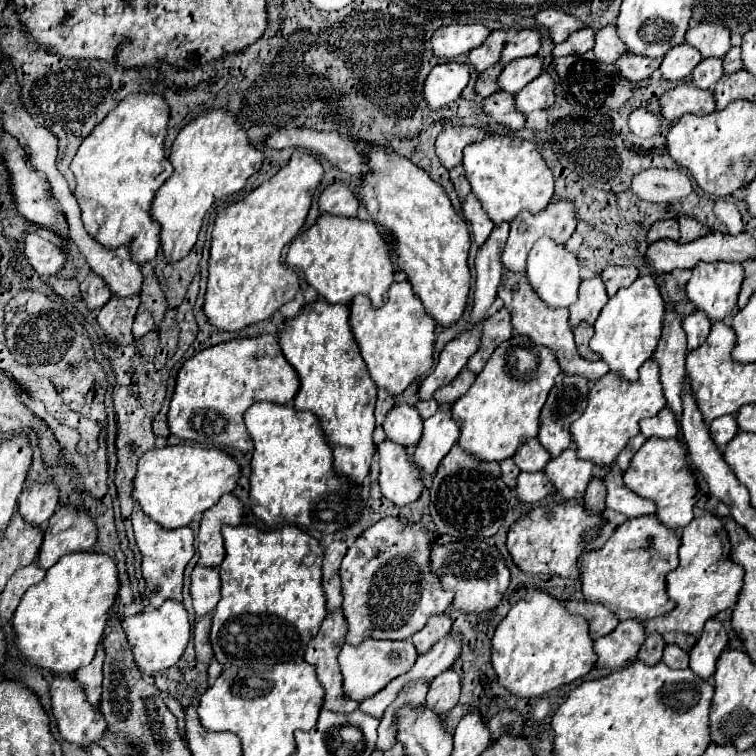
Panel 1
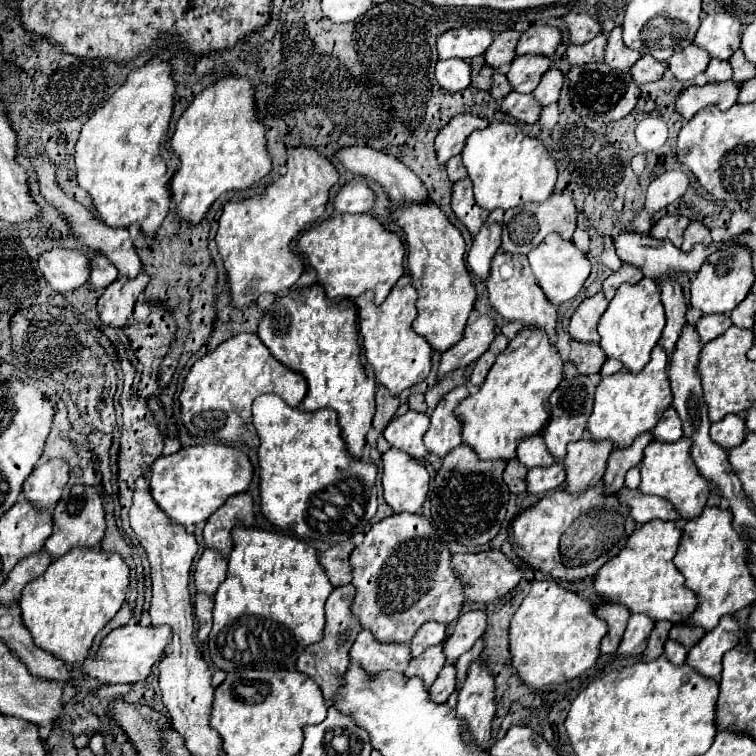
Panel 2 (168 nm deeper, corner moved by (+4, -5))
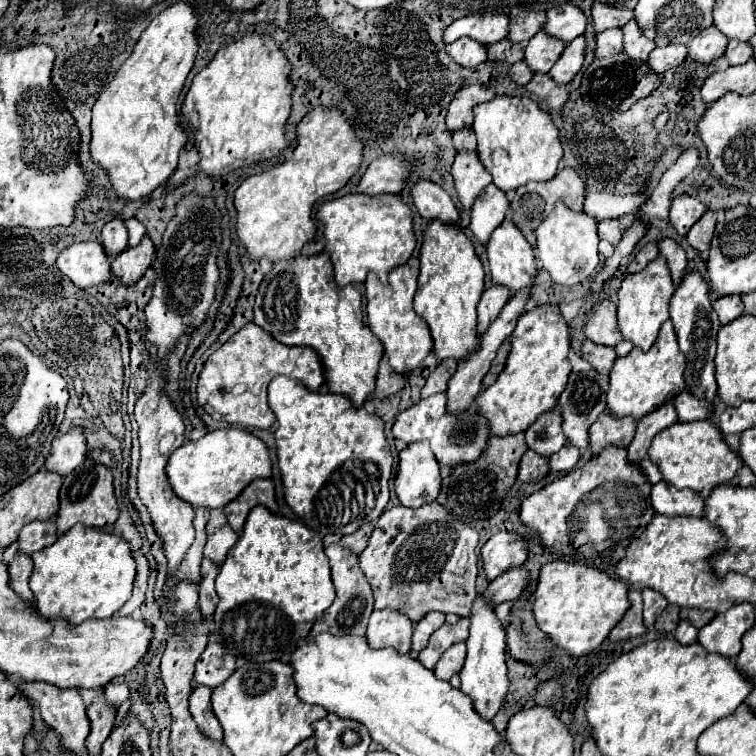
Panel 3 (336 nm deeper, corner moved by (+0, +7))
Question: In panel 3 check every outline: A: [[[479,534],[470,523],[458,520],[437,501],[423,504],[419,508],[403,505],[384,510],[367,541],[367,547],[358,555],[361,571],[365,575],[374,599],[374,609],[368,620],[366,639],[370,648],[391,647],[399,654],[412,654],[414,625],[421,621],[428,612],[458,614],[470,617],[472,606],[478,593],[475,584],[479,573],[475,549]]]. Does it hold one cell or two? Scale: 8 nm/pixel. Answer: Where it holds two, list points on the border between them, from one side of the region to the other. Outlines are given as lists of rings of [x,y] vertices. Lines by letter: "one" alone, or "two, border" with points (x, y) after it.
A: two, border (374, 609), (394, 609), (402, 613), (413, 625)

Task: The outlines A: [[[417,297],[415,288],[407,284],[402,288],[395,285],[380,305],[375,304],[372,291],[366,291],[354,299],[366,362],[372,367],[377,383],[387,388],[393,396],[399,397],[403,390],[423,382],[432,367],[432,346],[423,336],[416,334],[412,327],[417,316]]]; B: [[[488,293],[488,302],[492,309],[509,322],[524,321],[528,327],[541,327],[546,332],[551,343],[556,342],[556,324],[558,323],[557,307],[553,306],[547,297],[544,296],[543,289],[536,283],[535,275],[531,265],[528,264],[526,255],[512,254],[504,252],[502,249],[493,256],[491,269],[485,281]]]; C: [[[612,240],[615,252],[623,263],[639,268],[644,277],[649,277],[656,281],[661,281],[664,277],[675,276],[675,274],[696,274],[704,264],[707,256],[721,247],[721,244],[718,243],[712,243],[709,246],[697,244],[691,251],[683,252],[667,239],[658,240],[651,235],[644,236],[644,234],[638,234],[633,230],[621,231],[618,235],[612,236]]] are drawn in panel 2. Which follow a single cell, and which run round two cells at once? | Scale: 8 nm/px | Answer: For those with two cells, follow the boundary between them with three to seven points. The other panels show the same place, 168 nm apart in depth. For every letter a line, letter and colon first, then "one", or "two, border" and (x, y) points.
A: one
B: one
C: one

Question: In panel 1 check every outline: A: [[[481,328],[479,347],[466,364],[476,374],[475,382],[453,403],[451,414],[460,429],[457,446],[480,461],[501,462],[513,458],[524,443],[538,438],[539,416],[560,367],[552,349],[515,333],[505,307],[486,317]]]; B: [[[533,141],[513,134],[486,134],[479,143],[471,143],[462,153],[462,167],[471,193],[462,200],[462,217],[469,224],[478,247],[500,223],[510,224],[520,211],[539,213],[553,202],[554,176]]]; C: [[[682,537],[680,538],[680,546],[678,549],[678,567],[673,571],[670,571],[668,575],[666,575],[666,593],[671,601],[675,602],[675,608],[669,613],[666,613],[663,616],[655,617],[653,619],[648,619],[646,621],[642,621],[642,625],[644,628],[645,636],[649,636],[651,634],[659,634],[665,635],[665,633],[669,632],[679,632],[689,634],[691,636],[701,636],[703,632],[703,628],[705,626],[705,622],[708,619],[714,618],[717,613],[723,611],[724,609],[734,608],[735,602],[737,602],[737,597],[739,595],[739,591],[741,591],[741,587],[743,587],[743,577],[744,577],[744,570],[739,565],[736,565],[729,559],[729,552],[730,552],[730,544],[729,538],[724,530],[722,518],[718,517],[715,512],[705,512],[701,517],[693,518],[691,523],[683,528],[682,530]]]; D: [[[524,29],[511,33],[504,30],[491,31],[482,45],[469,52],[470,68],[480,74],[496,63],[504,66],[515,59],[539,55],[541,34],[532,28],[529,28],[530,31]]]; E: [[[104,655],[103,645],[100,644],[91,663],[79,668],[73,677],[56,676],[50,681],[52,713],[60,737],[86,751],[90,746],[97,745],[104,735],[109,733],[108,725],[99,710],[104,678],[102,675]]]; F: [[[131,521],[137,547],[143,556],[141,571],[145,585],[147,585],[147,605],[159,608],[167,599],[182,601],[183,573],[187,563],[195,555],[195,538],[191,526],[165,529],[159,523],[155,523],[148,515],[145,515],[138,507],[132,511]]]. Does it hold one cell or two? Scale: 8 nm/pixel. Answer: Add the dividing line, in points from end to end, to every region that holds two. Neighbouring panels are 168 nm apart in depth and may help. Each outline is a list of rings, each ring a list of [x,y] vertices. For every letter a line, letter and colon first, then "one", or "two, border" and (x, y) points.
A: two, border (515, 333), (504, 340), (490, 354), (481, 370), (476, 374)
B: two, border (472, 192), (488, 218), (496, 225)
C: one
D: two, border (509, 33), (500, 51), (499, 62)
E: two, border (72, 677), (84, 692), (86, 700), (98, 710)
F: one

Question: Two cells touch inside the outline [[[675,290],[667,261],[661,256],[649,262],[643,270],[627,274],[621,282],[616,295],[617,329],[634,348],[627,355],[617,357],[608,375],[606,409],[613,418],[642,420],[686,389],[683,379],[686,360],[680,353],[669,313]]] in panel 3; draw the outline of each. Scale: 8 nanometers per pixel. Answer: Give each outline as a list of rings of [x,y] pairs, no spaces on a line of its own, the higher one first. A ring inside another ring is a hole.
[[[661,256],[649,262],[643,270],[627,274],[616,295],[617,329],[623,335],[623,339],[632,342],[633,347],[640,350],[649,350],[657,339],[663,323],[670,319],[669,303],[675,290],[676,286],[673,285],[667,261]]]
[[[669,319],[659,329],[657,339],[649,350],[634,347],[627,355],[617,357],[608,375],[606,409],[616,419],[631,417],[636,421],[642,420],[686,389],[684,368],[686,360],[684,354],[680,353],[673,323]]]

